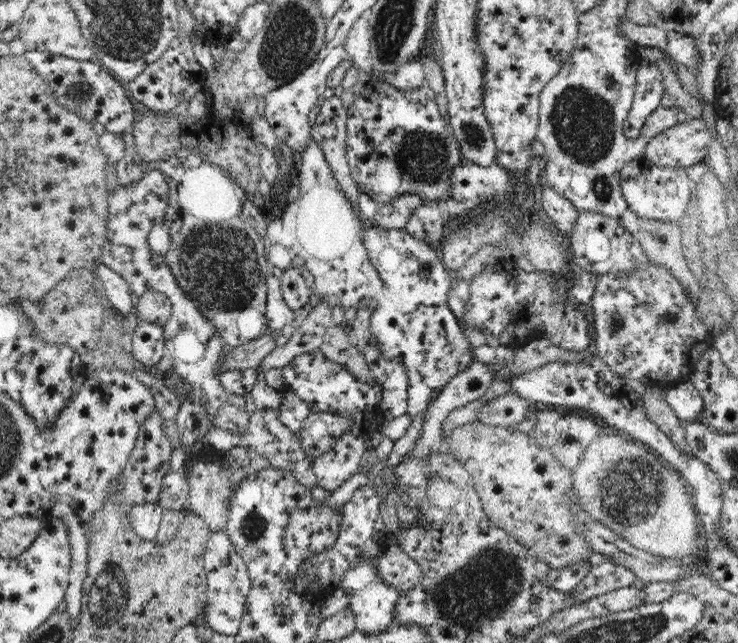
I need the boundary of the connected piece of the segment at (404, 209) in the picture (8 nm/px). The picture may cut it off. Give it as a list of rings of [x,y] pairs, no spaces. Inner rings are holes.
[[[405,194],[380,206],[372,218],[376,227],[385,229],[404,229],[414,210],[422,206],[422,197]]]

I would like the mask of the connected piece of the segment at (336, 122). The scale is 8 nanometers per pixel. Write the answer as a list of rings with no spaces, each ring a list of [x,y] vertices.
[[[332,96],[329,99],[322,99],[317,106],[316,114],[324,120],[327,130],[320,135],[319,145],[326,156],[331,173],[340,185],[341,190],[350,200],[351,205],[356,212],[358,206],[358,184],[352,178],[350,165],[346,157],[346,128],[347,116],[346,109],[342,106],[342,101],[338,96]]]

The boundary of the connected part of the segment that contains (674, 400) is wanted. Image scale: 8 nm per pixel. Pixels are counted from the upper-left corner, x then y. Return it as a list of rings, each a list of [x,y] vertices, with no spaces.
[[[691,380],[661,386],[666,386],[666,402],[668,402],[678,418],[691,422],[700,416],[702,408],[704,408],[704,401]]]

